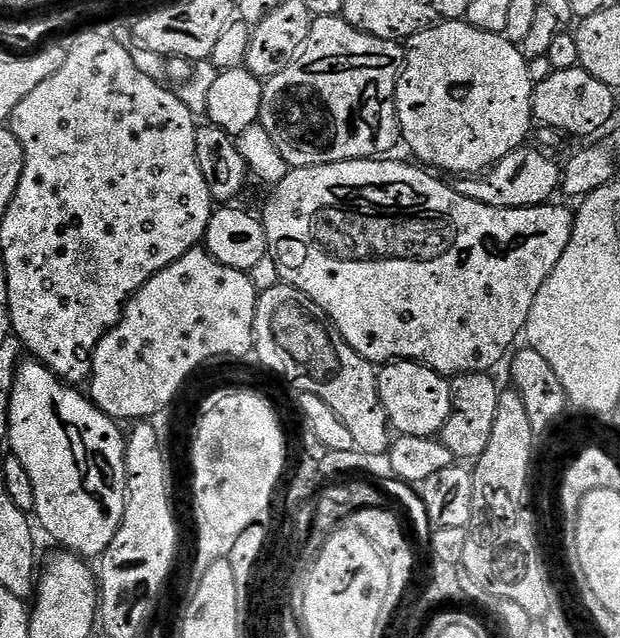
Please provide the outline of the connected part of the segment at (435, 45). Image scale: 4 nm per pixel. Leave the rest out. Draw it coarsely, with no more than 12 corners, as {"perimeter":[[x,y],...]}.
{"perimeter":[[504,34],[407,39],[397,119],[418,163],[484,174],[535,126]]}

